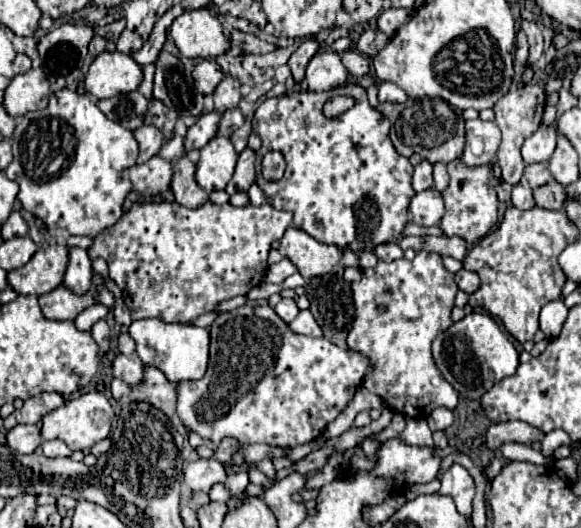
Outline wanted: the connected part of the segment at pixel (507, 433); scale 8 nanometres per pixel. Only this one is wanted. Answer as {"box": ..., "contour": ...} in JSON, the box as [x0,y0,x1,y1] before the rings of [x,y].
{"box":[486,420,544,450],"contour":[[[508,420],[508,422],[494,422],[488,428],[486,444],[490,450],[496,450],[504,442],[520,442],[520,444],[532,444],[536,440],[542,440],[544,432],[538,428],[520,422],[520,420]]]}

